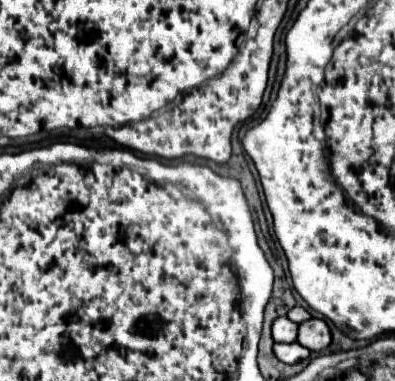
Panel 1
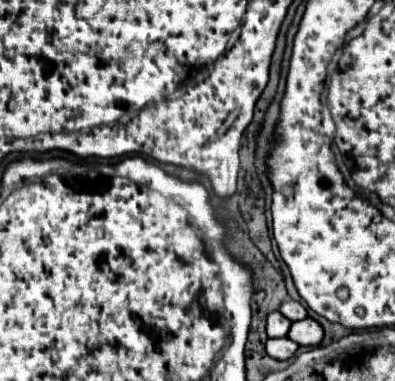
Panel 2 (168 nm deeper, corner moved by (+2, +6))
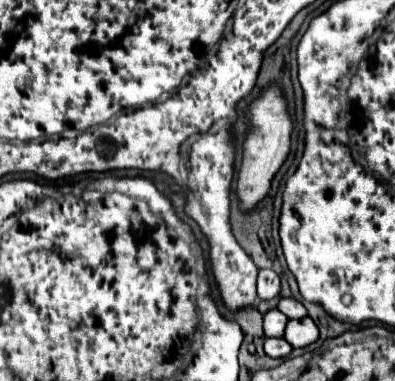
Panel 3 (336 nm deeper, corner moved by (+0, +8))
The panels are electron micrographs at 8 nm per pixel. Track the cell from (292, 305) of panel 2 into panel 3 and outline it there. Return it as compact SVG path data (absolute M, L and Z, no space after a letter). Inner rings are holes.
M281 298L277 308L279 308L287 318L299 320L299 318L305 318L305 316L307 316L305 306L303 306L299 300L295 300L295 298Z

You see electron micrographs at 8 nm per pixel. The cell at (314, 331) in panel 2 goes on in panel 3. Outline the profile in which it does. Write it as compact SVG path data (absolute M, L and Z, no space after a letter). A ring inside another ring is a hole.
M305 316L301 320L289 320L287 322L287 330L285 330L285 340L289 340L289 344L293 348L303 348L313 344L319 338L319 328L315 326L315 322Z

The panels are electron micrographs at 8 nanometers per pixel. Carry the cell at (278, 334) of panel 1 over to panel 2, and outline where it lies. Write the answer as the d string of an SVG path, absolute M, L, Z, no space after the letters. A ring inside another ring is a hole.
M271 312L267 316L267 336L269 338L279 338L279 336L287 336L291 328L291 322L281 314L281 312Z

